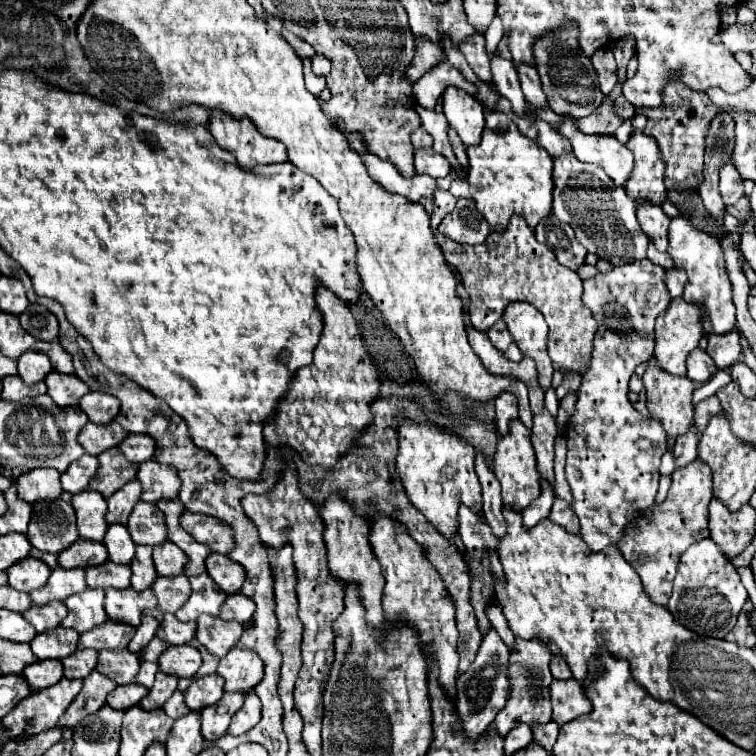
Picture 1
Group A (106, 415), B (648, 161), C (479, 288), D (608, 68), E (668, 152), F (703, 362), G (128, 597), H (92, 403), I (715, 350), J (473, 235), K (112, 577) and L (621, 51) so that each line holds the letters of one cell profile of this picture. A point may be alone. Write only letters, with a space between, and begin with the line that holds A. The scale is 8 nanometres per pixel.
A H
B
C
D
E
F
G
I
J
K
L

